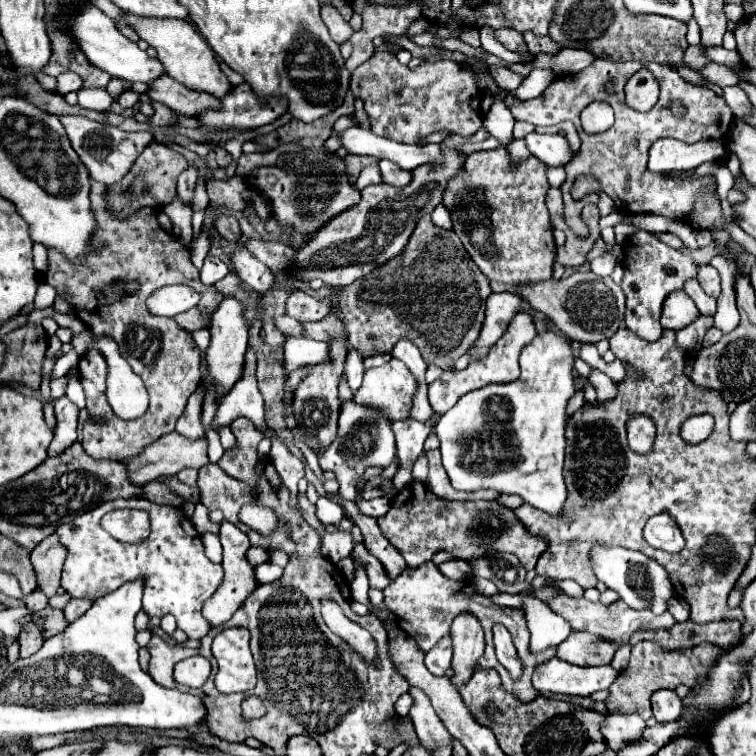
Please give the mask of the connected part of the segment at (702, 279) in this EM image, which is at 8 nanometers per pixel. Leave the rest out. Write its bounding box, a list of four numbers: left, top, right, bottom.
[698,266,720,298]

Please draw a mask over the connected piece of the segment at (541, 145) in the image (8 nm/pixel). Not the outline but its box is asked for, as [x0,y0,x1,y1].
[526,132,574,166]

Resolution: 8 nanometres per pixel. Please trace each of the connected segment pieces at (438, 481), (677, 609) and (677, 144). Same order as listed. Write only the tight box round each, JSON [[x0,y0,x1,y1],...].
[[426,450,450,500],[668,598,688,622],[648,138,730,172]]

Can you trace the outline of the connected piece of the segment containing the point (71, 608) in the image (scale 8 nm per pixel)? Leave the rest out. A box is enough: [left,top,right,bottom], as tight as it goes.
[64,600,92,622]

